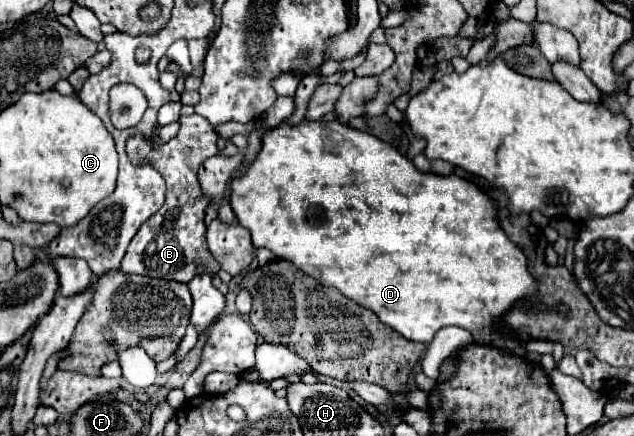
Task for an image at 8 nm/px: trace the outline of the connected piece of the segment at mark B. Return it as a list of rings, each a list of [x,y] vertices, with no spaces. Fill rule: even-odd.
[[[194,113],[190,117],[180,117],[180,131],[174,139],[170,139],[158,149],[150,147],[150,161],[162,173],[166,187],[168,187],[166,201],[158,209],[158,213],[154,213],[140,227],[136,237],[130,241],[126,255],[122,259],[122,265],[120,265],[122,273],[126,275],[136,273],[136,275],[146,275],[146,277],[160,277],[160,279],[188,283],[194,275],[202,271],[208,271],[212,275],[220,269],[206,247],[204,213],[208,207],[208,199],[200,191],[200,185],[198,185],[198,167],[202,165],[204,159],[218,153],[214,137],[218,135],[212,129],[212,125],[204,117]],[[164,225],[172,225],[174,229],[170,231]]]

